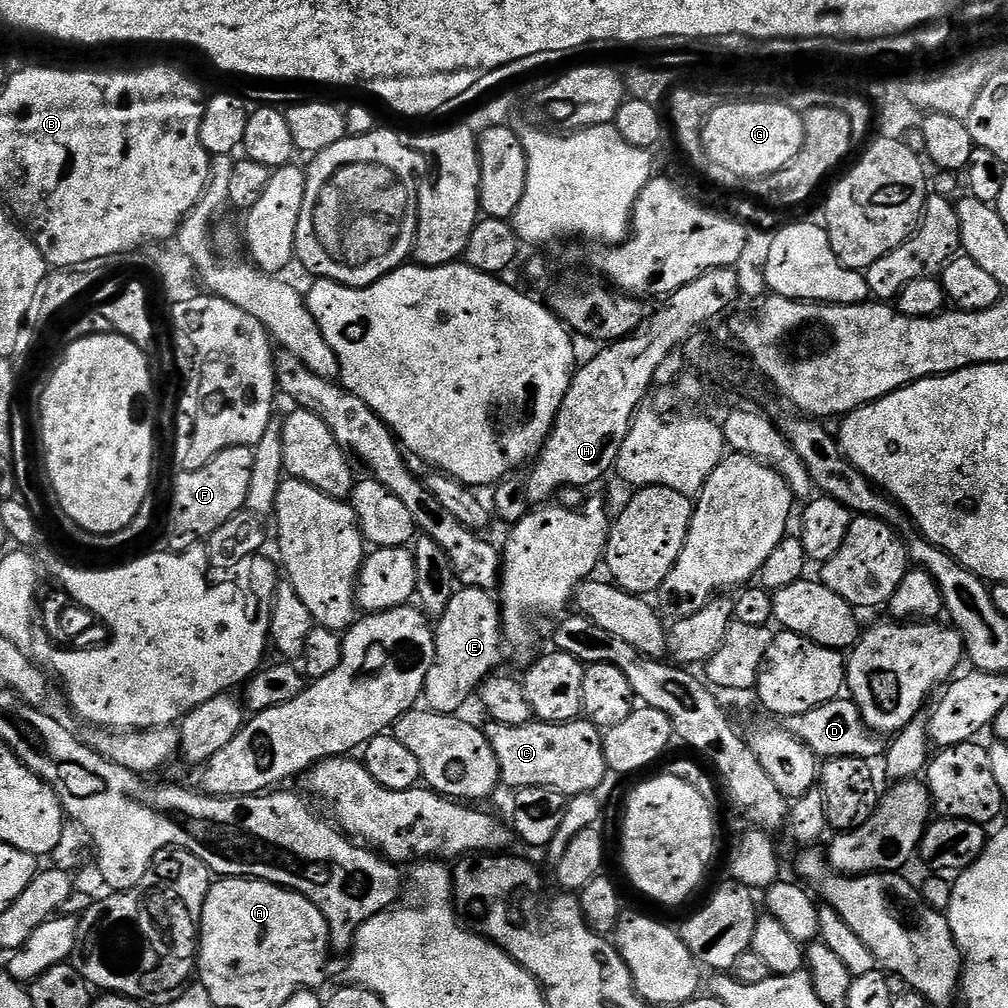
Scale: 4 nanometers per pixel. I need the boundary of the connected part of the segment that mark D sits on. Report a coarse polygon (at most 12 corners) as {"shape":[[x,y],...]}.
{"shape":[[850,698],[785,716],[818,758],[883,757],[886,740]]}

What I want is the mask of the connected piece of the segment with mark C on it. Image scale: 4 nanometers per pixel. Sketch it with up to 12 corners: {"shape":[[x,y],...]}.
{"shape":[[489,723],[505,789],[571,798],[609,775],[601,729]]}

